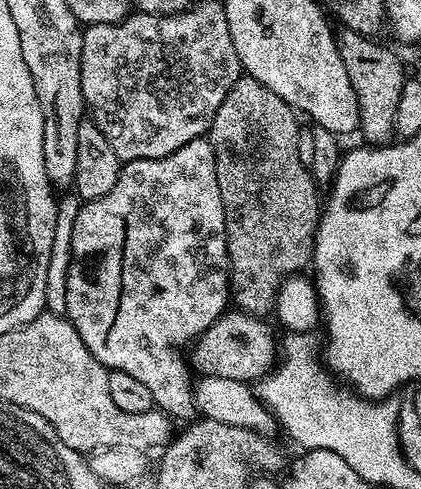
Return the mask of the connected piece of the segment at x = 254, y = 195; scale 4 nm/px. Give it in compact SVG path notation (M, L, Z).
M242 76L237 79L237 82L231 88L231 92L227 92L223 104L219 104L219 112L215 112L213 124L207 131L207 137L213 143L213 151L217 153L217 179L219 180L219 192L223 200L223 208L225 209L225 243L229 249L230 269L229 293L232 305L238 311L246 314L268 315L268 310L270 313L274 309L275 303L279 298L279 295L277 295L277 285L288 274L293 274L296 270L303 269L304 266L308 267L313 256L313 240L317 232L317 223L321 221L323 206L317 203L317 190L319 190L319 186L313 180L312 169L305 166L303 161L299 160L299 148L297 147L299 124L297 124L296 117L298 118L298 115L293 107L288 106L279 96L275 96L275 92L271 92L271 88L259 84L259 80Z

